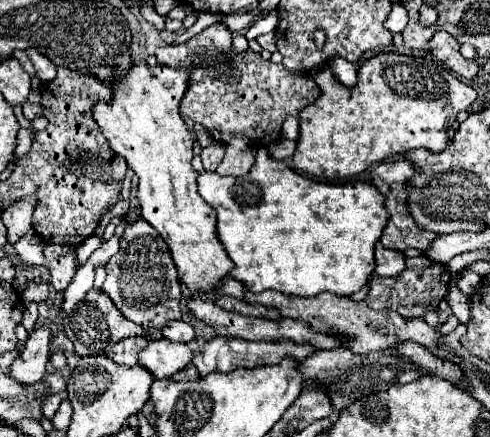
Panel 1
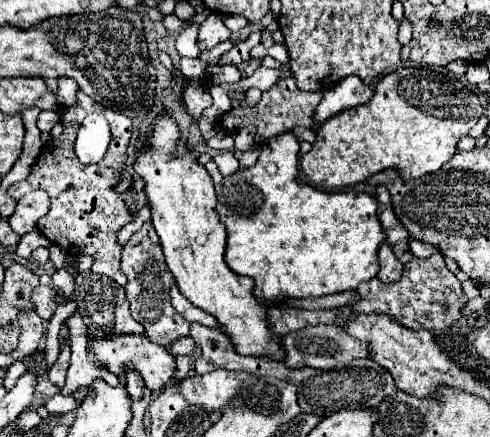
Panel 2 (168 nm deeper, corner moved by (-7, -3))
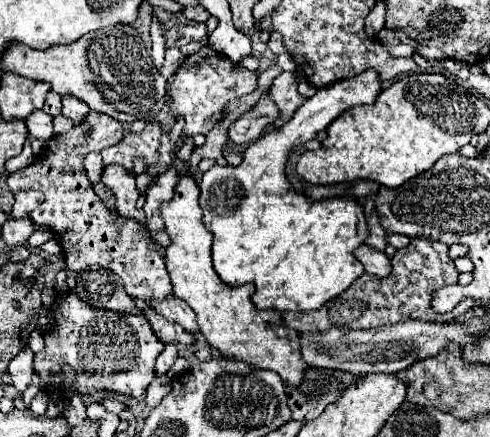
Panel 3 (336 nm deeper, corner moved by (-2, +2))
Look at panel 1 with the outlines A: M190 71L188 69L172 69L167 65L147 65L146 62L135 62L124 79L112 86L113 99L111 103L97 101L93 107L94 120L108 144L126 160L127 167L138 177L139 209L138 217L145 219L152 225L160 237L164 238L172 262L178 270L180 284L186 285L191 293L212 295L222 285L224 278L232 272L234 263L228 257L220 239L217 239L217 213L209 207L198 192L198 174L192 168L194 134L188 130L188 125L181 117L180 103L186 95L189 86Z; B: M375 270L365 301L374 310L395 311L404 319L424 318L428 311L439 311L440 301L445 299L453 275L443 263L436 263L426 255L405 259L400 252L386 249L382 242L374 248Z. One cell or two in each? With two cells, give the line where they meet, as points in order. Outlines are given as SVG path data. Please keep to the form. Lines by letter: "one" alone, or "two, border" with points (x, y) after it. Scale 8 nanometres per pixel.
A: one
B: two, border (405, 259), (404, 268), (394, 276), (383, 277), (373, 274)

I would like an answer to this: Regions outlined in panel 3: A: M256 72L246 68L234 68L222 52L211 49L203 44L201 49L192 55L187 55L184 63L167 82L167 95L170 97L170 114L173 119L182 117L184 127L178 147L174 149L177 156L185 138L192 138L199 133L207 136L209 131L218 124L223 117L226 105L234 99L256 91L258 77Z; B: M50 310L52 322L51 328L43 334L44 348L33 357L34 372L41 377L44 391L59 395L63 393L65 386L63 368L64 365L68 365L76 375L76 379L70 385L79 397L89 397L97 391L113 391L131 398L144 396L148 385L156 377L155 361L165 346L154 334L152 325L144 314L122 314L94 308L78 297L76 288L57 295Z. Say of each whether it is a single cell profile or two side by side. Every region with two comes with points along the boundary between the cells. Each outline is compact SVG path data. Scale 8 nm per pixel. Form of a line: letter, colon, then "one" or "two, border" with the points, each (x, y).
A: one
B: one

